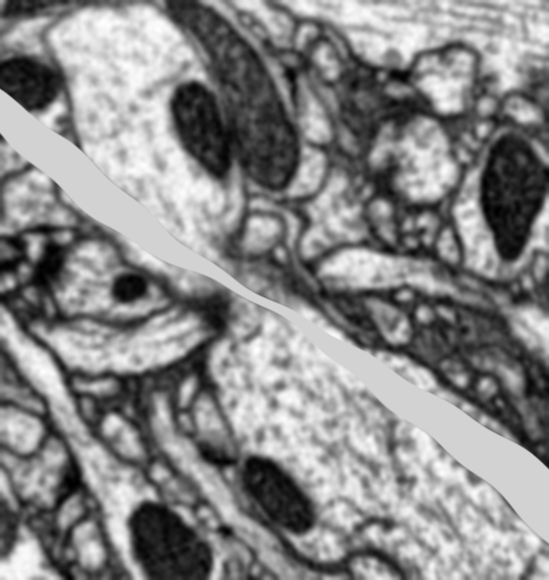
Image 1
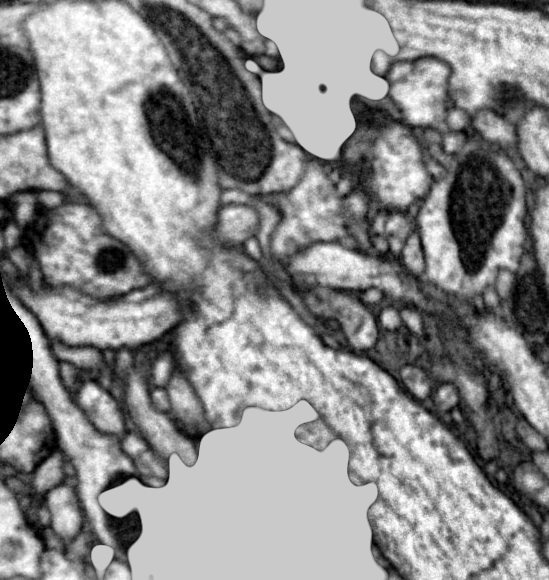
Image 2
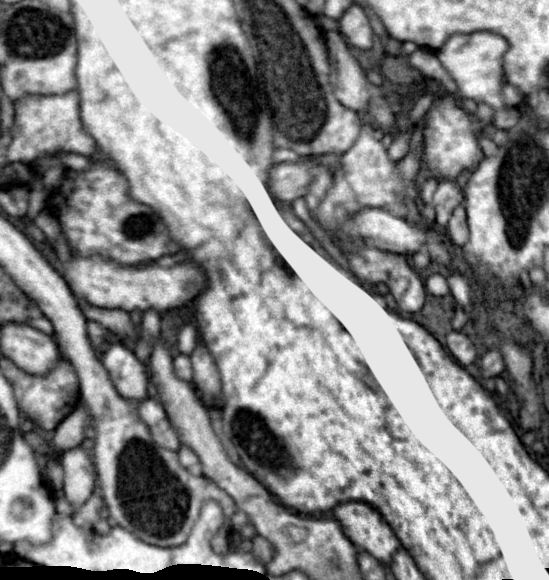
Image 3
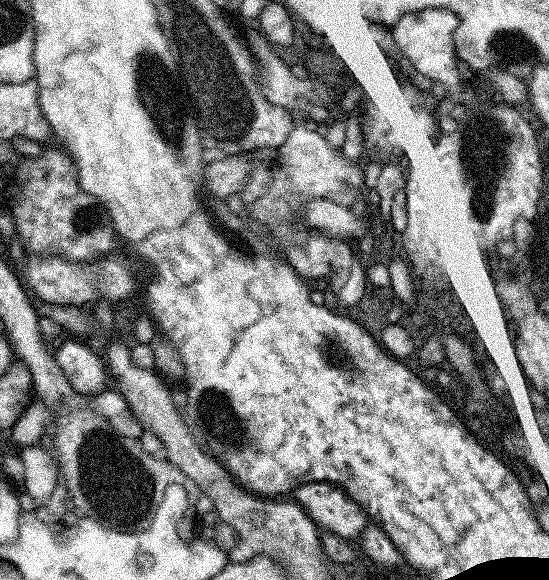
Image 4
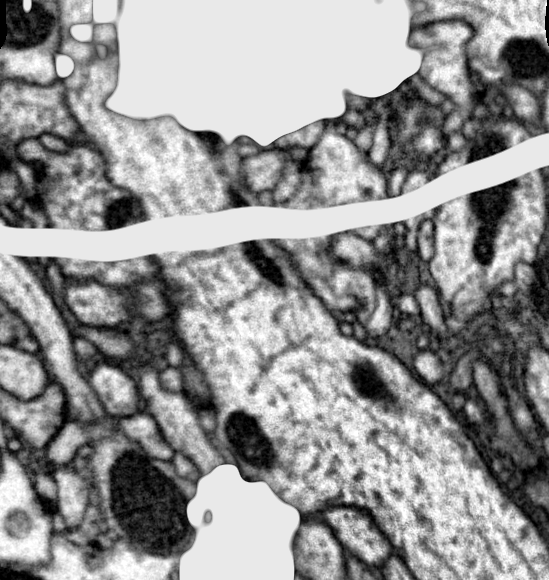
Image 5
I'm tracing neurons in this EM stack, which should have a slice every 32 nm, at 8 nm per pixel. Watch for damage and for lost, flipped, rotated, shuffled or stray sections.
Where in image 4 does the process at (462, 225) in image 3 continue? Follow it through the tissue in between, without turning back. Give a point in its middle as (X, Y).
(400, 217)

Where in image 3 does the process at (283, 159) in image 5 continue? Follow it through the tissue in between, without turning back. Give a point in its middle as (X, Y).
(288, 181)

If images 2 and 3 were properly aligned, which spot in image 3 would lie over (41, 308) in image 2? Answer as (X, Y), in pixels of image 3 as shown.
(67, 269)

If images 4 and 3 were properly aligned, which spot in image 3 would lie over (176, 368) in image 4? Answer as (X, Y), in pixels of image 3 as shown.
(212, 384)

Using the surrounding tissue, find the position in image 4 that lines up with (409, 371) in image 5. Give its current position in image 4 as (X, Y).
(377, 345)

